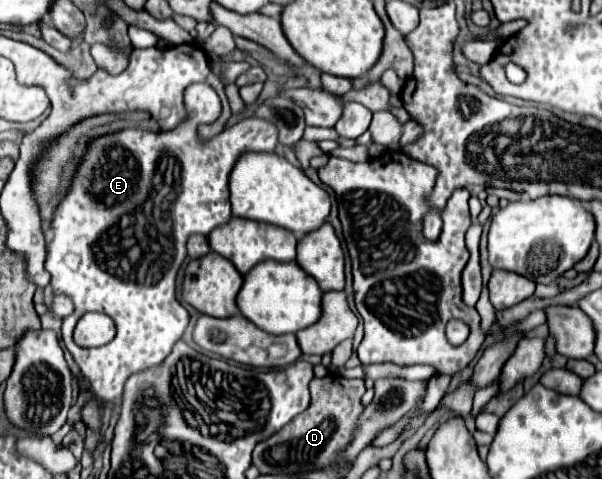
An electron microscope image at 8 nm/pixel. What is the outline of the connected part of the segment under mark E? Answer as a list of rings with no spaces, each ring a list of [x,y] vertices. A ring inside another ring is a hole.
[[[193,83],[185,89],[183,101],[187,117],[171,131],[127,127],[99,137],[99,145],[79,161],[71,187],[57,203],[53,219],[45,225],[45,229],[51,231],[45,269],[51,275],[53,295],[67,295],[75,305],[75,311],[63,319],[63,341],[79,365],[83,379],[89,383],[89,391],[103,403],[119,403],[125,381],[133,373],[163,363],[173,345],[181,339],[189,325],[189,313],[177,301],[175,281],[177,271],[187,257],[187,239],[193,233],[209,235],[211,229],[225,225],[233,217],[229,203],[229,175],[239,157],[251,151],[273,153],[279,143],[275,125],[259,117],[243,119],[225,128],[225,133],[217,135],[213,141],[199,143],[197,125],[201,123],[201,117],[219,113],[219,97],[213,87]],[[87,311],[101,311],[115,321],[117,335],[105,347],[83,349],[73,341],[73,329]]]

